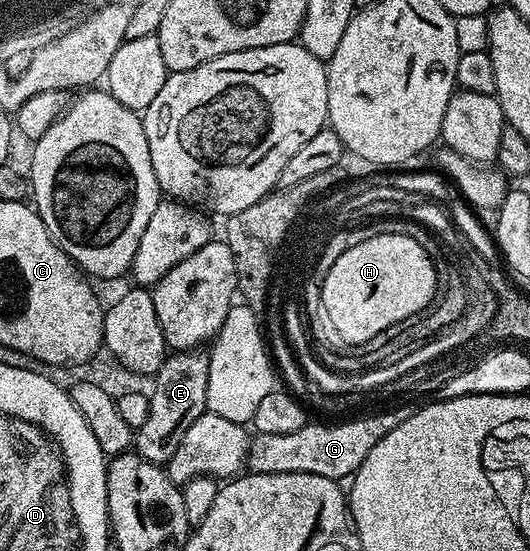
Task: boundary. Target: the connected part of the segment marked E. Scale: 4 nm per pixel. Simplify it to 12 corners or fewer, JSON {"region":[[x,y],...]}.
{"region":[[174,351],[153,374],[132,442],[165,466],[207,412],[209,356]]}

